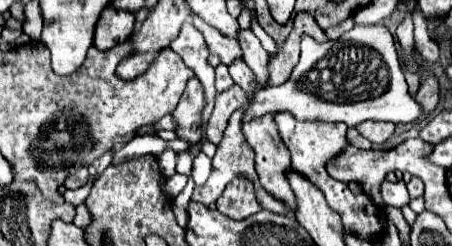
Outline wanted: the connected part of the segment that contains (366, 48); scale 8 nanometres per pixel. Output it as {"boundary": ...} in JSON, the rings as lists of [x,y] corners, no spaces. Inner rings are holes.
{"boundary":[[[357,25],[347,35],[343,35],[341,39],[329,41],[329,43],[315,43],[311,37],[303,37],[301,59],[299,59],[299,65],[293,69],[291,77],[281,87],[269,87],[265,91],[257,91],[255,101],[247,107],[247,115],[261,117],[265,113],[275,115],[275,113],[281,113],[281,111],[289,111],[301,121],[323,121],[323,123],[343,121],[349,127],[355,127],[355,125],[359,125],[361,121],[367,121],[367,119],[391,121],[391,123],[411,123],[417,117],[421,117],[423,111],[421,111],[419,103],[409,99],[405,89],[403,91],[391,91],[391,93],[387,91],[389,89],[387,73],[401,73],[401,67],[399,67],[399,61],[397,61],[393,35],[383,25]],[[321,61],[327,61],[327,65],[319,67]]]}

